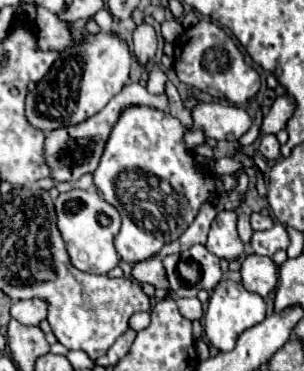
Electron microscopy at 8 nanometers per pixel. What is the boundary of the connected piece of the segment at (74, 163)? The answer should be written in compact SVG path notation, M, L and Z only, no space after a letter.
M128 83L102 111L98 111L90 119L86 119L78 125L68 125L68 127L48 131L46 141L44 141L44 161L50 167L50 179L54 179L56 183L60 183L60 181L76 183L84 173L94 173L94 169L100 163L104 145L110 137L114 123L118 121L120 113L132 105L146 105L146 107L168 111L168 97L166 95L150 95L146 91L146 87L142 87L140 83Z

